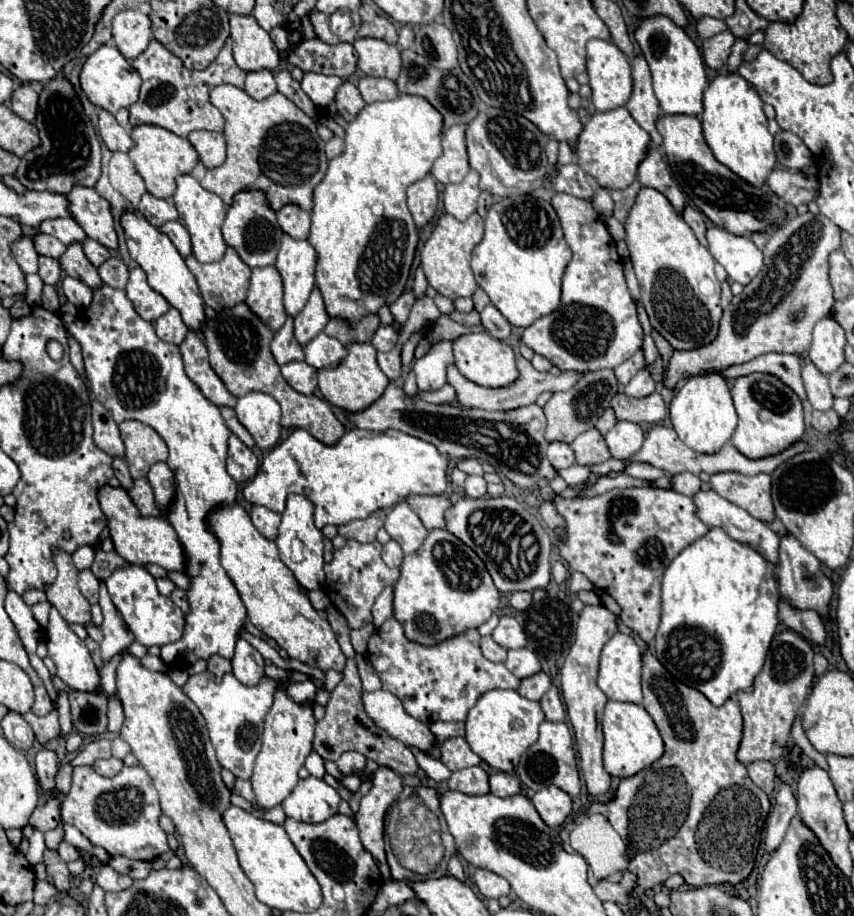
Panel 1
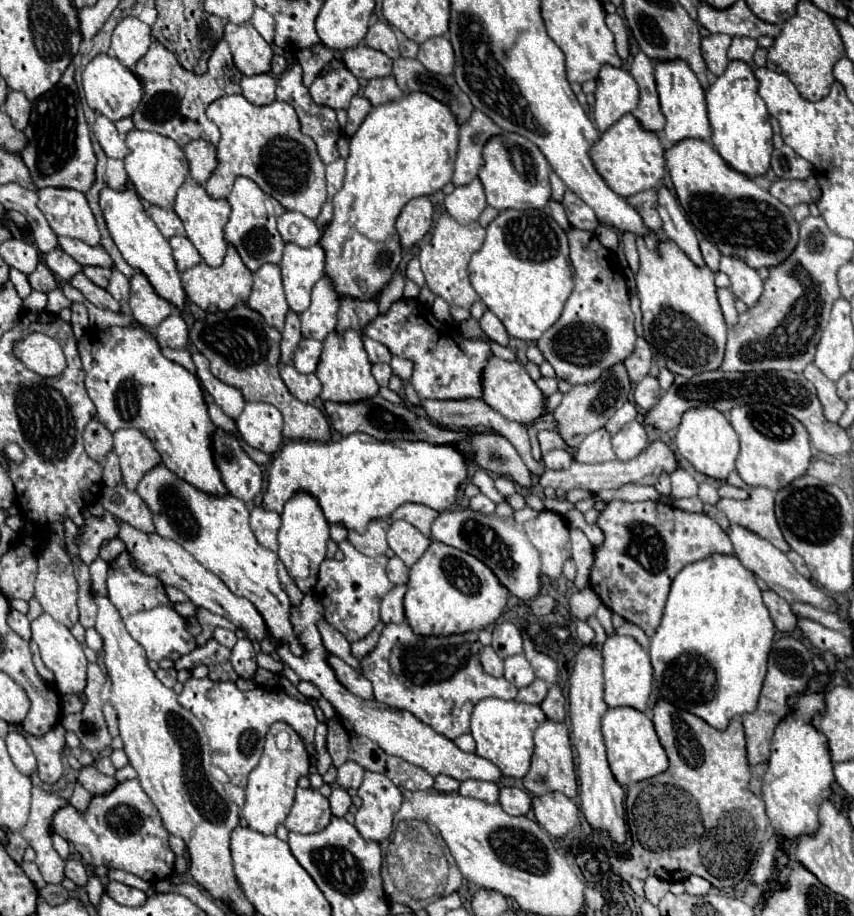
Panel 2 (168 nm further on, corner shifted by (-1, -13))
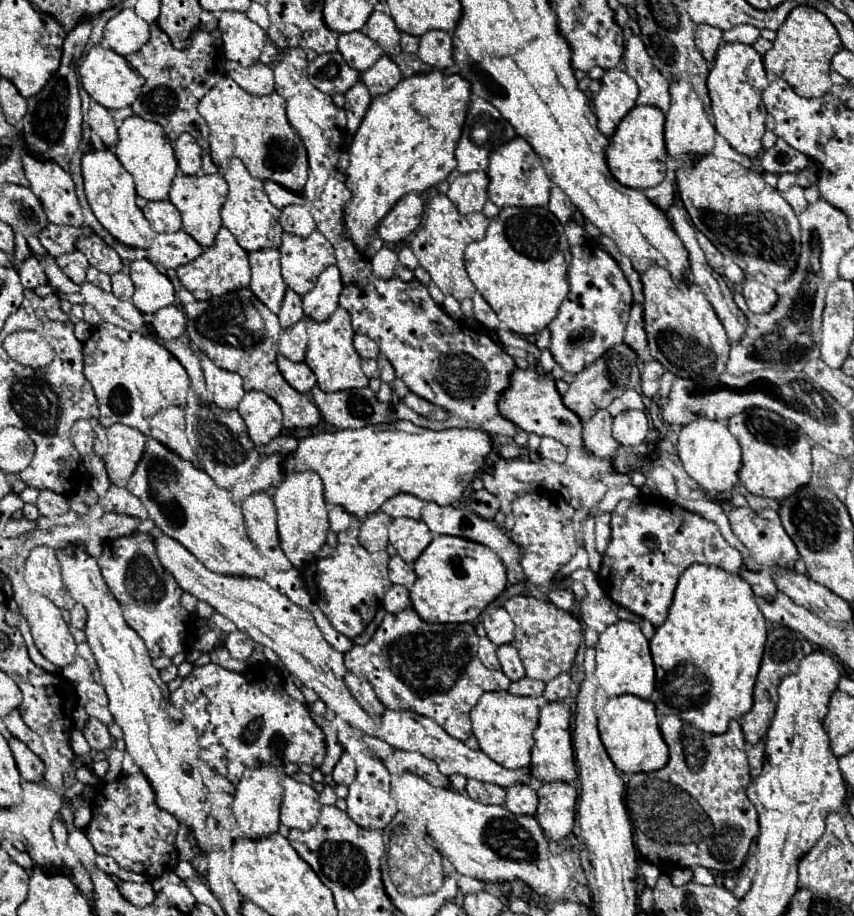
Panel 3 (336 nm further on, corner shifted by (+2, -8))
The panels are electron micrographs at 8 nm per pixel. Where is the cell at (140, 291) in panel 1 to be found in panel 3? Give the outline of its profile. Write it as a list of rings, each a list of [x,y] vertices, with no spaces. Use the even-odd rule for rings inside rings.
[[[135,260],[129,264],[127,274],[135,284],[133,304],[143,314],[155,314],[159,308],[165,308],[175,302],[175,290],[171,280],[157,270],[151,260]]]

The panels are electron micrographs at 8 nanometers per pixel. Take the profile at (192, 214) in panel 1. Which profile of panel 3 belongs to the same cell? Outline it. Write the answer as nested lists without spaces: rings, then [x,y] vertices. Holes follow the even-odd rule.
[[[177,174],[173,180],[173,188],[169,192],[171,204],[181,212],[183,228],[193,236],[193,240],[205,248],[213,246],[215,236],[221,228],[221,208],[227,198],[227,182],[223,174],[213,176],[187,176]]]

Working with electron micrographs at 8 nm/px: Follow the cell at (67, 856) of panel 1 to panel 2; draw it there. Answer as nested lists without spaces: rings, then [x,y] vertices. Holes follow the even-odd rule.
[[[68,859],[68,861],[66,861],[64,873],[66,873],[68,879],[72,879],[72,881],[74,881],[76,885],[80,885],[80,887],[84,887],[86,881],[88,881],[88,875],[86,875],[84,865],[82,865],[80,861],[76,861],[76,859]]]

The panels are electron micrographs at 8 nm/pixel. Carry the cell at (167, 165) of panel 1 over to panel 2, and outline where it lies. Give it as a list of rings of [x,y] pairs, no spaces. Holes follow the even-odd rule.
[[[132,129],[126,135],[126,145],[130,149],[130,153],[124,159],[126,173],[128,173],[136,193],[142,199],[146,199],[150,205],[156,205],[162,209],[166,209],[166,205],[172,205],[176,199],[178,187],[186,181],[186,177],[190,173],[190,163],[188,163],[184,151],[172,139],[168,139],[164,135],[150,133],[150,131],[138,131],[138,129]]]

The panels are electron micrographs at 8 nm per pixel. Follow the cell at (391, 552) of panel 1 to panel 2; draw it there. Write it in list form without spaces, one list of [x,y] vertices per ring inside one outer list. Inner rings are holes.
[[[392,557],[388,561],[388,579],[394,583],[394,585],[402,585],[408,581],[408,567],[404,565],[404,561],[400,557]]]

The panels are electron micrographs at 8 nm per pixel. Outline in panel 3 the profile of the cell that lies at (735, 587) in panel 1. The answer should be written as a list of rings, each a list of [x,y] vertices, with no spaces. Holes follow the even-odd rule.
[[[693,564],[693,566],[685,568],[681,572],[681,576],[679,576],[677,588],[675,588],[675,598],[673,598],[673,604],[671,604],[671,608],[667,612],[667,618],[665,618],[665,622],[661,622],[661,626],[655,628],[655,632],[653,632],[651,640],[649,640],[649,650],[651,650],[653,664],[655,664],[655,696],[657,696],[657,700],[665,706],[665,712],[679,716],[687,724],[693,724],[693,726],[697,726],[697,728],[701,728],[705,732],[725,732],[731,718],[745,714],[753,706],[753,686],[755,686],[757,672],[759,672],[759,666],[761,666],[765,638],[767,638],[765,616],[761,614],[761,608],[757,604],[757,598],[755,598],[753,590],[751,590],[749,582],[745,582],[741,578],[741,574],[731,574],[731,572],[727,572],[727,570],[719,568],[719,566],[713,566],[713,564]]]

